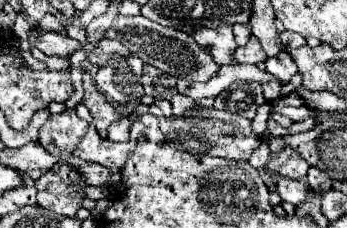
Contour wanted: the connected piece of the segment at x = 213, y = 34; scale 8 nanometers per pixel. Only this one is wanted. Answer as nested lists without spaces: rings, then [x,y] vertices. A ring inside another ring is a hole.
[[[218,26],[214,30],[198,28],[192,36],[198,42],[198,46],[202,46],[210,52],[210,56],[214,58],[216,64],[224,66],[224,64],[234,62],[236,40],[234,40],[234,34],[232,34],[230,26]]]

